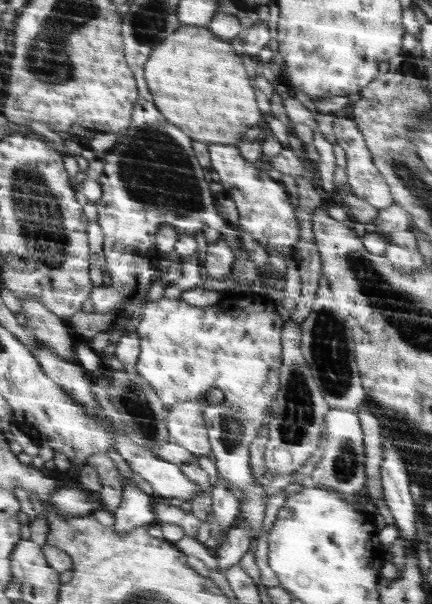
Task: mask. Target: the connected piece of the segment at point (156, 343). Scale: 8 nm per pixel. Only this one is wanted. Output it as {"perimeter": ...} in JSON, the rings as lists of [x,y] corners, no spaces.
{"perimeter":[[[227,297],[215,306],[199,308],[180,299],[163,298],[146,304],[136,329],[140,338],[140,354],[135,370],[156,390],[167,408],[183,401],[201,402],[205,400],[206,392],[211,388],[223,391],[223,402],[219,406],[202,405],[213,449],[211,457],[216,464],[219,478],[229,480],[247,496],[246,501],[240,503],[237,524],[246,528],[248,535],[256,538],[261,532],[265,506],[270,497],[265,494],[265,486],[254,480],[253,469],[250,467],[250,446],[259,429],[263,427],[268,410],[277,402],[281,387],[282,332],[285,327],[285,315],[280,306],[276,306],[268,299],[253,302],[242,297]]]}

